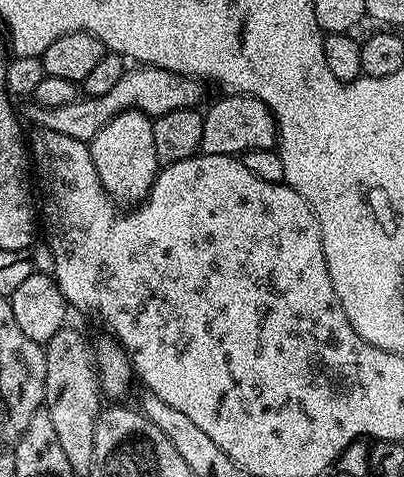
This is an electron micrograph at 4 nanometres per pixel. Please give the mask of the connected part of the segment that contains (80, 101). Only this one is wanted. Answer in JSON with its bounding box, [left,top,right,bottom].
[30,64,202,143]

